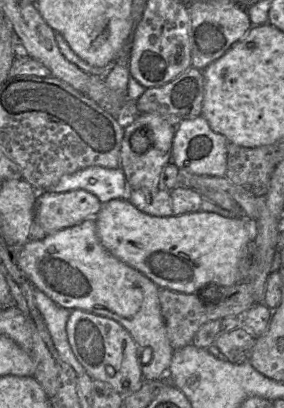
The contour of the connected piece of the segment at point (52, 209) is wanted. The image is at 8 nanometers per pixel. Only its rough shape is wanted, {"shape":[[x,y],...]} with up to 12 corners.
{"shape":[[84,189],[40,191],[35,221],[49,234],[96,217]]}

